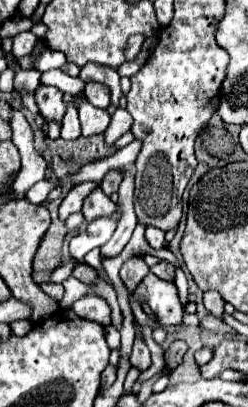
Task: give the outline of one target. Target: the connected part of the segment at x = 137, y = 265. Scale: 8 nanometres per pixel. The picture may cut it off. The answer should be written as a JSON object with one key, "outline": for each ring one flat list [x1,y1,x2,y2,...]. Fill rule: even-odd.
{"outline":[[131,257,129,261,123,263,119,275,121,275,123,283,125,283,125,286,131,293,139,285,139,279,143,279,147,273,149,273,149,267,139,257]]}

